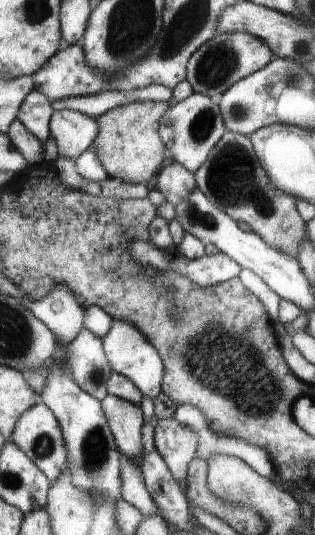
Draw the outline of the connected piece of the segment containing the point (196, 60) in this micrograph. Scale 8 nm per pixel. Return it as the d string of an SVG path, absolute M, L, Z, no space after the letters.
M217 32L190 57L186 67L186 80L191 83L194 92L218 99L231 85L262 69L273 57L274 52L267 46L267 42L253 34Z

